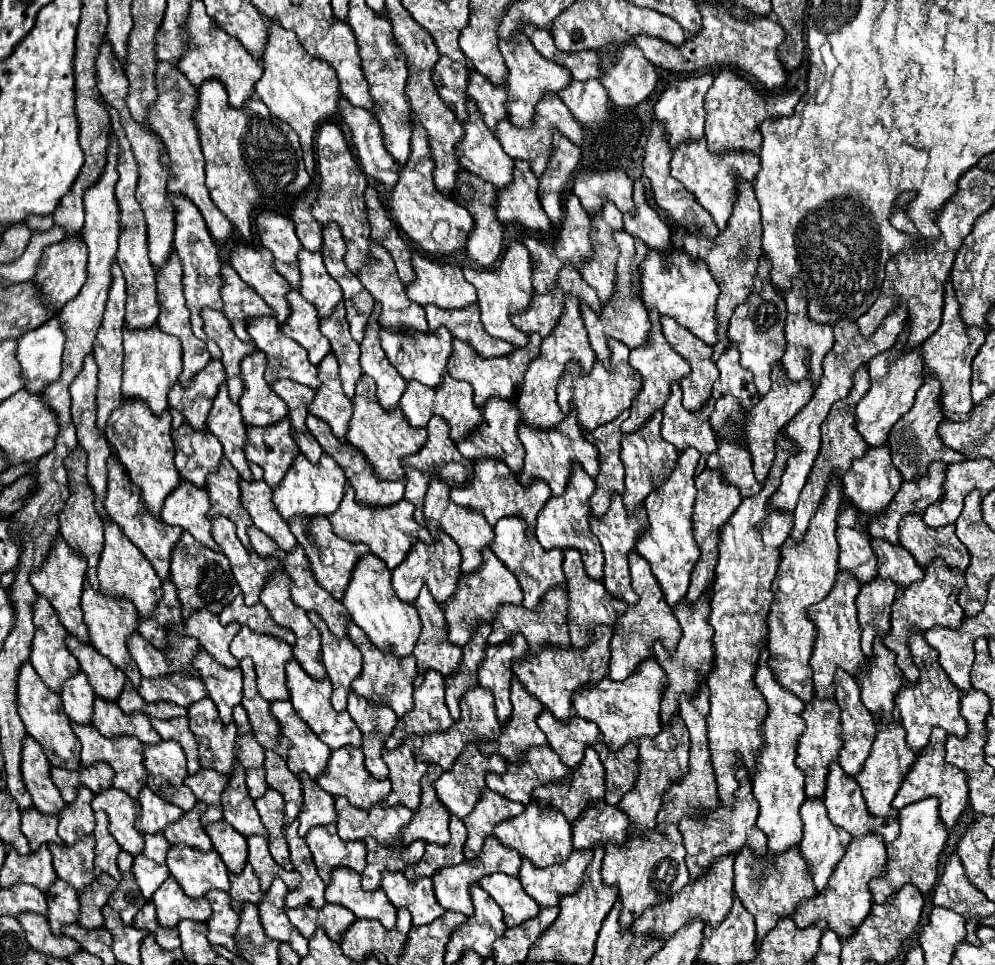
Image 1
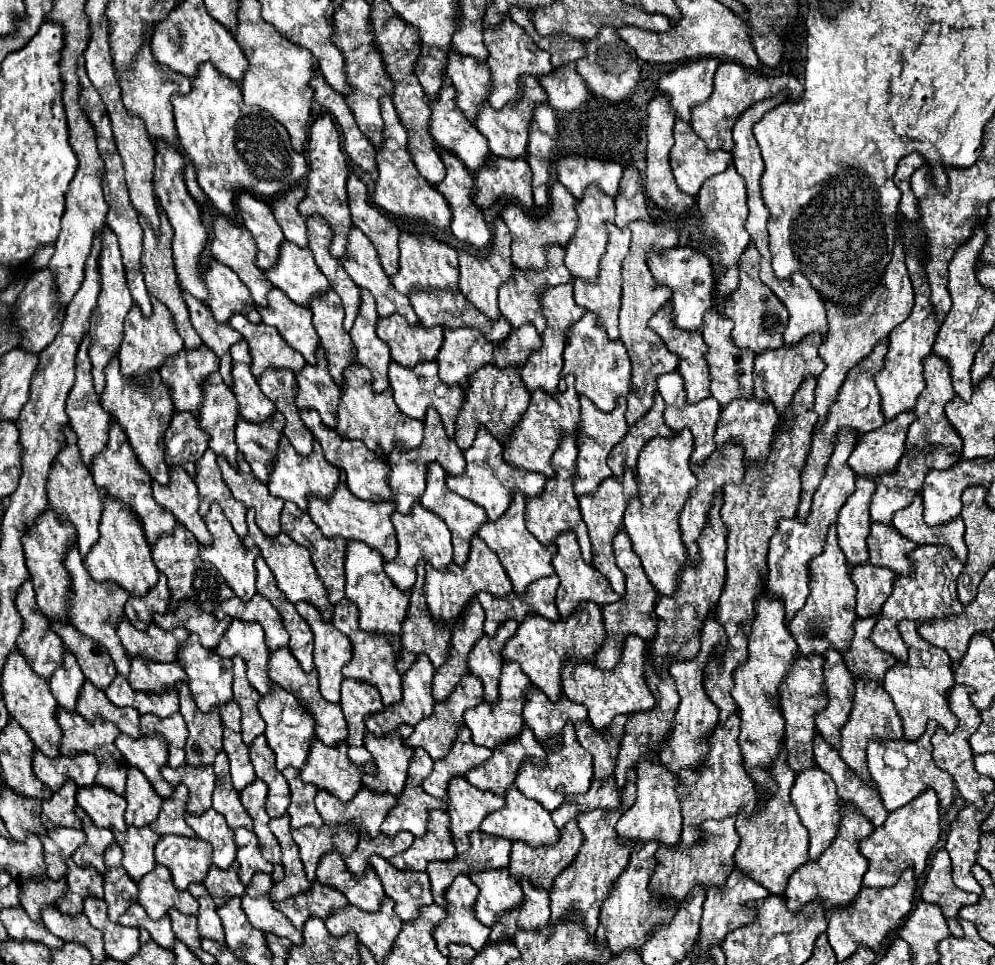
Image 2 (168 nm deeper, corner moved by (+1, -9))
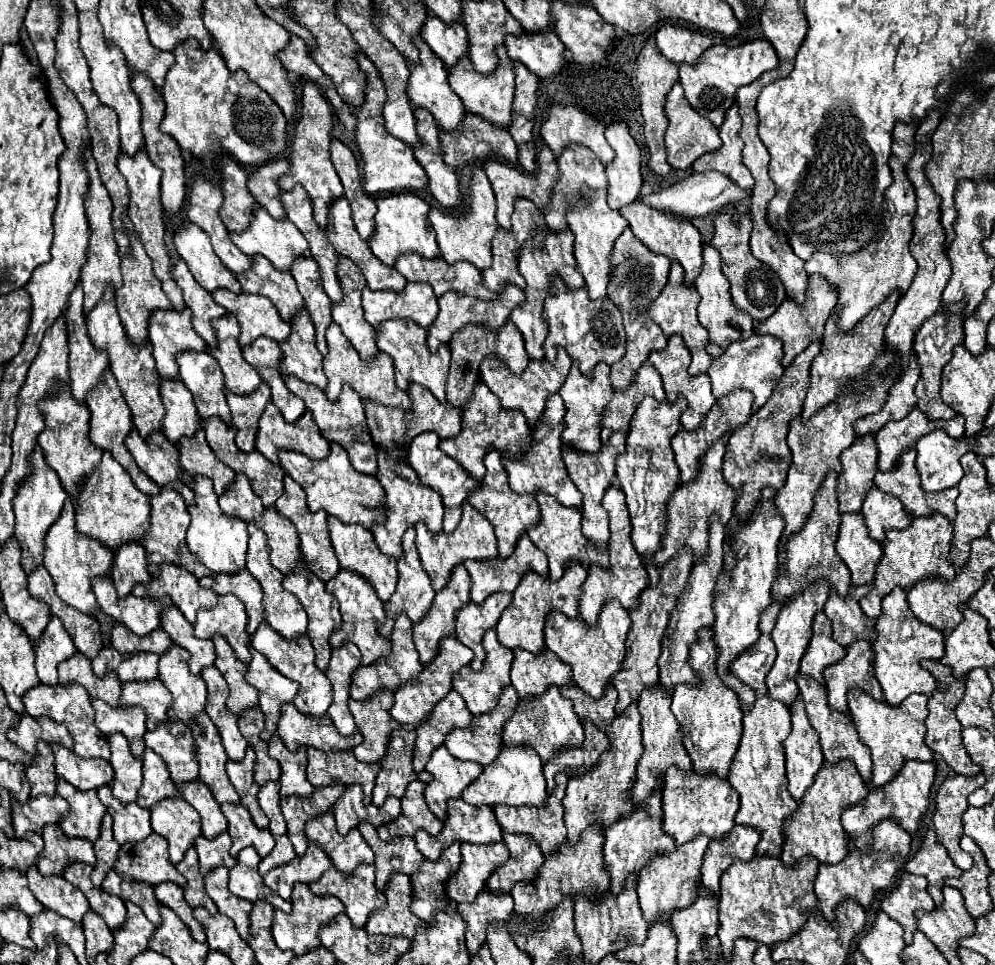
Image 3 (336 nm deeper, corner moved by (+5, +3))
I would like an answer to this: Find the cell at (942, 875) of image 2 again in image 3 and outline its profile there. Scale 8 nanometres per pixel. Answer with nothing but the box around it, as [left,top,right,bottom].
[905,825,963,905]

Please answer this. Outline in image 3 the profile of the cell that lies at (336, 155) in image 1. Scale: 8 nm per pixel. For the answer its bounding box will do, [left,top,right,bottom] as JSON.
[279,83,343,229]

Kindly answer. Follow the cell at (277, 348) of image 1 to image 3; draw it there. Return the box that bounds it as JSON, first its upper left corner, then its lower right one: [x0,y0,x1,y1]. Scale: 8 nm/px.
[211,289,291,347]

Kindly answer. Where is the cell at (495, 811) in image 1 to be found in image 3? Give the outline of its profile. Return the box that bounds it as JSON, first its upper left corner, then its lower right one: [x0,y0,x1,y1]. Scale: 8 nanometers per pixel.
[425,745,483,817]

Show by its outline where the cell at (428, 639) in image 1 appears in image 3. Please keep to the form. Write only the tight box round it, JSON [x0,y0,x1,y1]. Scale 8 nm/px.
[379,527,435,639]

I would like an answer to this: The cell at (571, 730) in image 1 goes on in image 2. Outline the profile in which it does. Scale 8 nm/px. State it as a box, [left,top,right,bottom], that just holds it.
[523,687,587,749]

